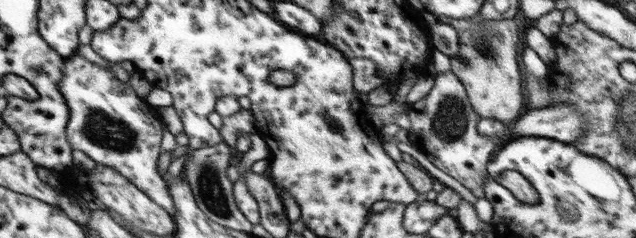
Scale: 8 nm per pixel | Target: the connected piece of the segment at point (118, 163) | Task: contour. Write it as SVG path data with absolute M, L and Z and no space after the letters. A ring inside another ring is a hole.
M78 52L66 58L66 64L62 92L72 106L67 133L73 148L83 151L97 164L116 168L162 205L170 216L176 215L176 204L172 201L170 188L164 182L164 174L158 170L164 140L164 122L158 107L138 96L130 82L116 78L113 70L90 62Z

